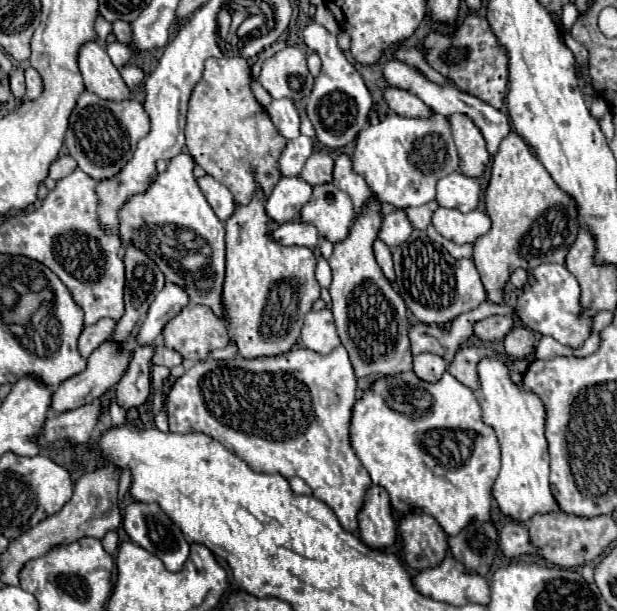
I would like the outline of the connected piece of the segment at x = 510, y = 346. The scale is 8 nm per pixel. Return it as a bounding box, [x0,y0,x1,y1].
[505,324,537,358]

